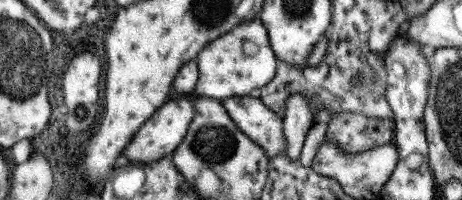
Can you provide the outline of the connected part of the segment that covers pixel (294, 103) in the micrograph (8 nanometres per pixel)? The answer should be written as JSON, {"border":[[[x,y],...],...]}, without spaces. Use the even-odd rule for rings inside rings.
{"border":[[[303,93],[287,97],[282,119],[282,131],[287,141],[285,153],[290,159],[297,159],[307,130],[312,126],[312,112],[309,99]]]}

